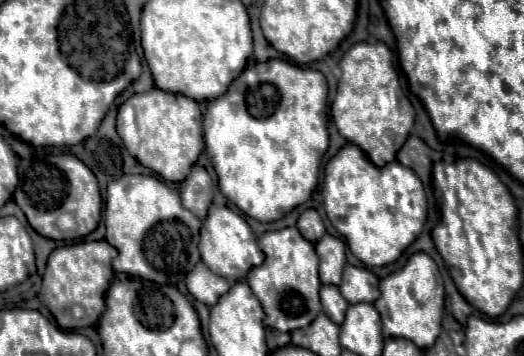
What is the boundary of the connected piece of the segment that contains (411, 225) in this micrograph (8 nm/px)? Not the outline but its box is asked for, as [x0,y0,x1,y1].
[323,144,427,266]

